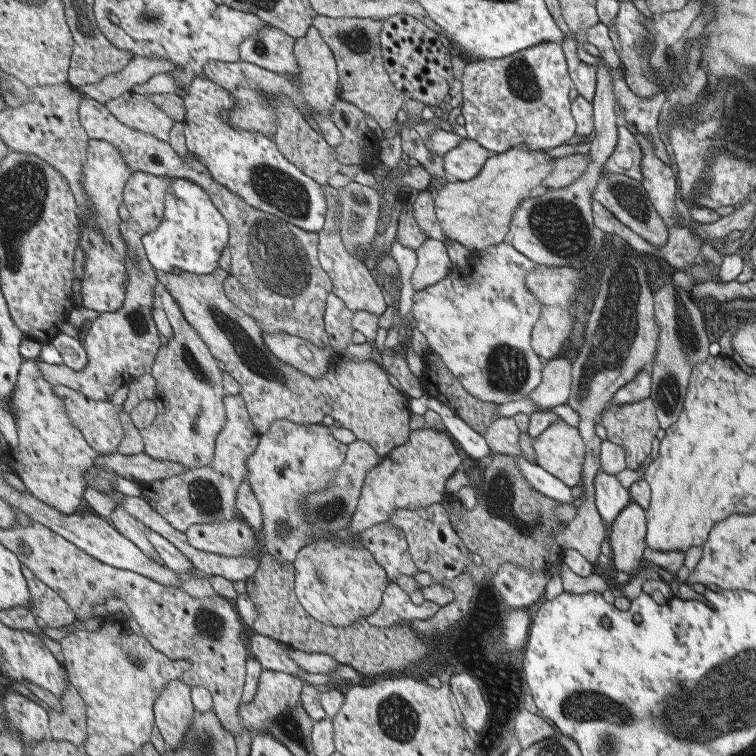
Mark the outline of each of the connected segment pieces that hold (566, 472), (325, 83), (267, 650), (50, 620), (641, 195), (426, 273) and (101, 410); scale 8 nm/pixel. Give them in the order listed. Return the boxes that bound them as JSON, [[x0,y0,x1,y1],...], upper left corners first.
[[533,420,586,487],[294,26,341,114],[249,632,344,689],[26,568,77,629],[593,170,670,246],[411,238,454,291],[55,386,126,455]]

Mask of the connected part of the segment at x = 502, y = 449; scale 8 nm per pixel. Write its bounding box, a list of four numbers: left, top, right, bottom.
[482,417,524,457]

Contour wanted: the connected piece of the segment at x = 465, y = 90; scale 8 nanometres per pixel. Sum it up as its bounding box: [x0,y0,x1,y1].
[459,42,577,153]

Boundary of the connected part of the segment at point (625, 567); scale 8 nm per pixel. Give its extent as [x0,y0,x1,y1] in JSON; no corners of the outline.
[608,502,647,573]

